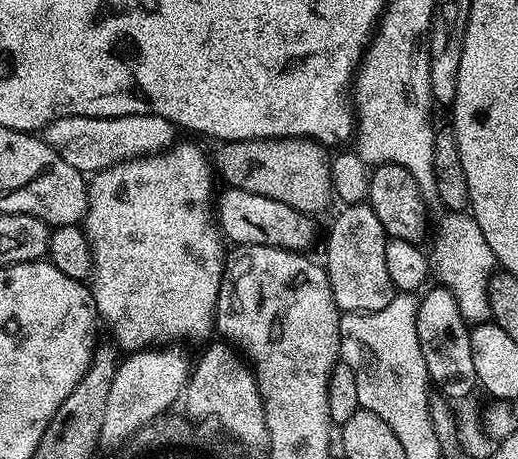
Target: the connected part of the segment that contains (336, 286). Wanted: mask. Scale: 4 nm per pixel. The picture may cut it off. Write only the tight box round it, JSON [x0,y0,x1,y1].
[323,203,397,313]

